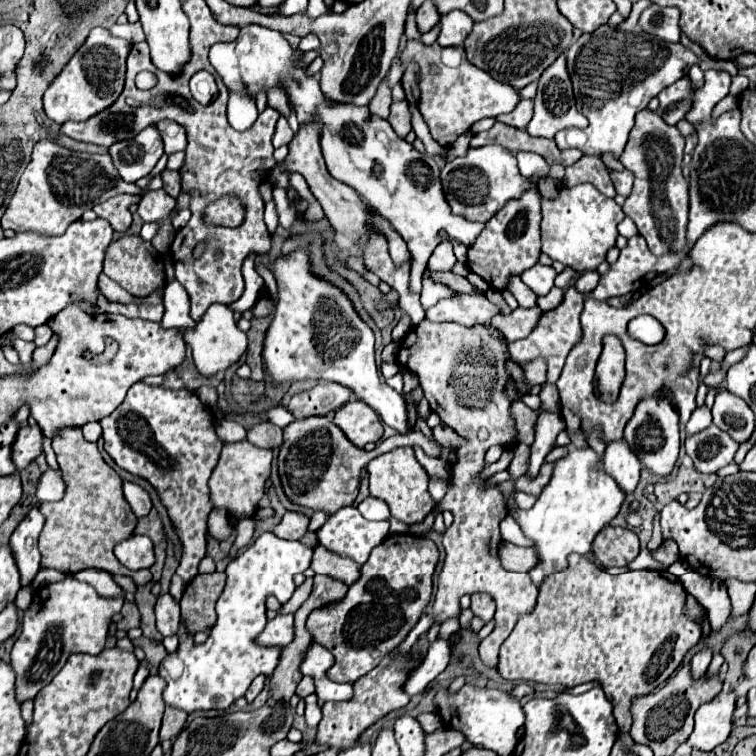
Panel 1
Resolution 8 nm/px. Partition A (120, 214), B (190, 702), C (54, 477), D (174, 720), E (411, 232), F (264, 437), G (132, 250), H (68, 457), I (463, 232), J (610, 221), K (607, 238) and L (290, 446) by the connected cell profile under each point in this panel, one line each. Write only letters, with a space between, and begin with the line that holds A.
A
B
C
D
E I
F
G
H
J K
L

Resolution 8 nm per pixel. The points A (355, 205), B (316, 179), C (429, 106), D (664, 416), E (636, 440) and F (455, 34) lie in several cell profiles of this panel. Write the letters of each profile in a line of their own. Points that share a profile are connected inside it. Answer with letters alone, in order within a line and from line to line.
A B
C
D E
F

